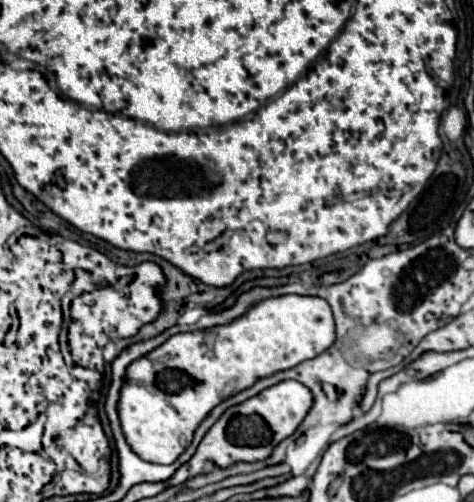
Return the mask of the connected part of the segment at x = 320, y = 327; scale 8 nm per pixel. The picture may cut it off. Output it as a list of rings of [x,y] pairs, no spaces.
[[[309,295],[269,297],[255,303],[247,313],[227,325],[215,325],[203,331],[171,335],[163,345],[133,361],[125,371],[123,387],[119,391],[117,401],[117,413],[121,429],[125,433],[125,441],[129,441],[129,447],[143,461],[169,465],[187,449],[193,439],[193,431],[215,405],[251,387],[261,377],[269,377],[277,371],[291,369],[305,359],[317,357],[319,353],[329,349],[333,341],[335,323],[329,303],[321,297]]]

